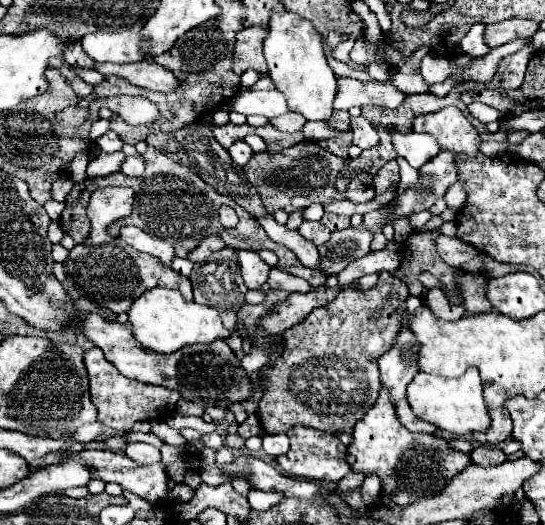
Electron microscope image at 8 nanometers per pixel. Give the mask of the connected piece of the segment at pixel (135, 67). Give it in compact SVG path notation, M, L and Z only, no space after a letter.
M144 59L140 63L130 65L112 65L112 63L96 63L96 69L104 75L118 75L130 81L136 87L168 93L178 87L178 79L166 69L156 65L152 59Z

